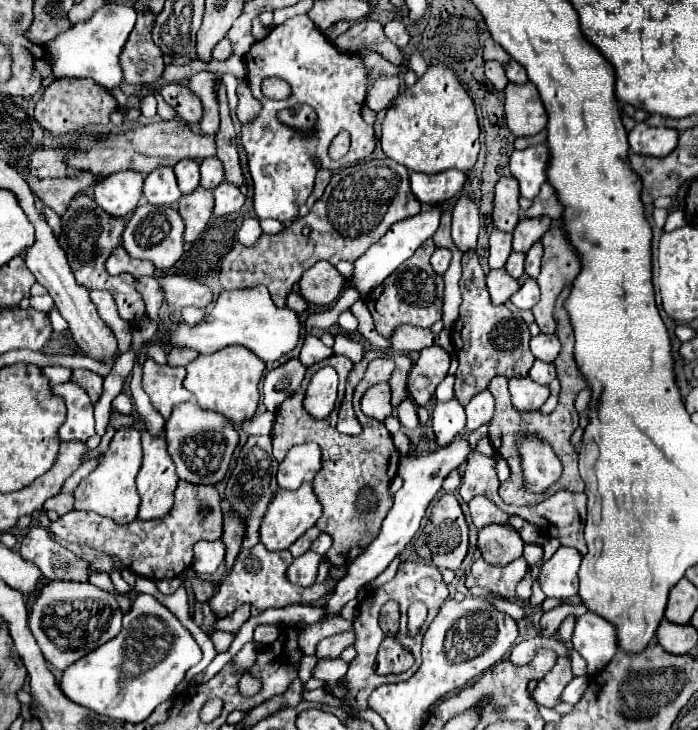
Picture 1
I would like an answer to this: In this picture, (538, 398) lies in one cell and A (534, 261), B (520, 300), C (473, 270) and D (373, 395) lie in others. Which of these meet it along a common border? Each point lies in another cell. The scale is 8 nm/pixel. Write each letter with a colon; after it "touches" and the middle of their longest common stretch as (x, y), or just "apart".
A: apart
B: apart
C: touches (518, 376)
D: apart

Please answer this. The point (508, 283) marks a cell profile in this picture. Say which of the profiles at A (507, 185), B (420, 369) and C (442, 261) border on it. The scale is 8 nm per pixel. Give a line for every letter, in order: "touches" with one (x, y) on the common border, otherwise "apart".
A: apart
B: apart
C: apart

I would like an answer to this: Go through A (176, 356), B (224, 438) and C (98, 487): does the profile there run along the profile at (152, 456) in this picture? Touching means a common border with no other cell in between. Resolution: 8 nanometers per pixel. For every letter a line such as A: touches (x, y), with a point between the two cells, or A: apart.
A: apart
B: touches (171, 457)
C: touches (138, 471)

